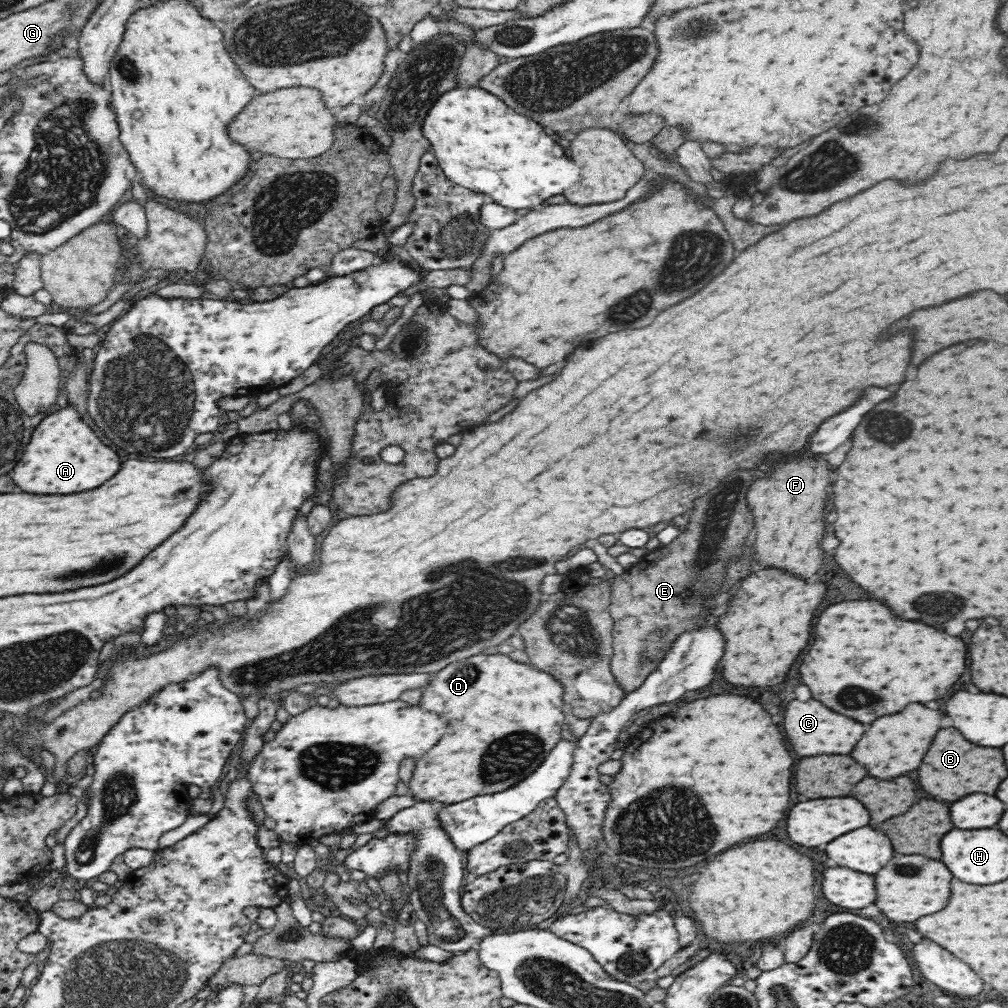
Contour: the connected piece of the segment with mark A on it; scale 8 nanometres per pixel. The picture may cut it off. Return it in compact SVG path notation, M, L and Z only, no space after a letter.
M74 404L60 408L58 412L46 416L31 434L24 456L12 470L16 484L22 490L34 494L72 494L82 490L92 490L102 482L110 480L120 470L120 456L102 444L90 424L80 418Z

